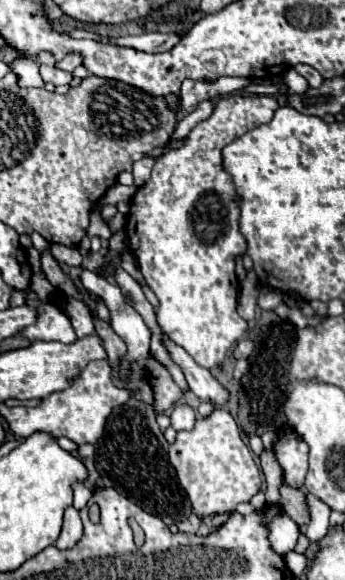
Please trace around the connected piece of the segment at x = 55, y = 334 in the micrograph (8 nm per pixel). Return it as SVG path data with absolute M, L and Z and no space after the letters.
M30 294L26 304L32 304L32 306L38 306L40 310L40 316L38 316L38 322L34 326L26 326L22 330L22 334L36 342L36 340L42 340L42 342L62 342L62 344L72 344L76 342L76 332L70 324L70 318L64 314L64 310L56 304L56 302L48 302L48 304L42 304L42 302L36 302L36 296Z

